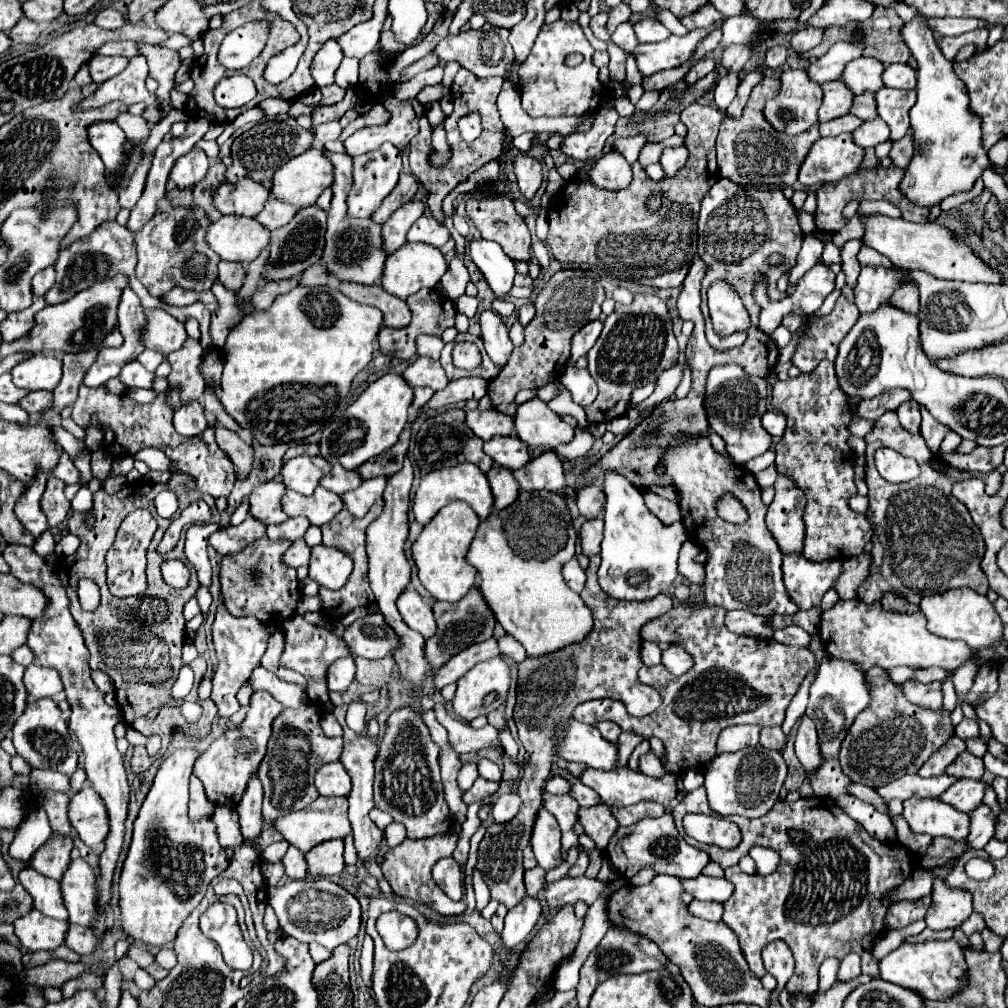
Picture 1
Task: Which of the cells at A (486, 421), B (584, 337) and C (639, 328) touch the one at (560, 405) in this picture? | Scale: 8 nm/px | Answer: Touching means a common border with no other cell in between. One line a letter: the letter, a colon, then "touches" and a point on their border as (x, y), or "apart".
A: apart
B: apart
C: touches (586, 416)

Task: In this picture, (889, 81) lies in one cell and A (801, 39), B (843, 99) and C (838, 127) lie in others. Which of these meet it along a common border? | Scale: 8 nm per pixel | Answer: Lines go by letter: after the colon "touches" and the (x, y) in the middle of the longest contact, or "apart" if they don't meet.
A: apart
B: apart
C: apart

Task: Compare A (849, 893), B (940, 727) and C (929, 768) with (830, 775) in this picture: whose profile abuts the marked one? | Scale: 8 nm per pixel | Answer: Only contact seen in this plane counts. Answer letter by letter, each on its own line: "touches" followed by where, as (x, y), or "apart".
A: touches (824, 797)
B: touches (842, 771)
C: apart

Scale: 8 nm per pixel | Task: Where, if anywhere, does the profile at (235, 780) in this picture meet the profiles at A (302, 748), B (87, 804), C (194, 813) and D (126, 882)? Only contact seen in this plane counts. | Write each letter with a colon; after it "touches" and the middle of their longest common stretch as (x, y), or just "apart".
A: touches (269, 738)
B: apart
C: touches (204, 789)
D: touches (193, 764)

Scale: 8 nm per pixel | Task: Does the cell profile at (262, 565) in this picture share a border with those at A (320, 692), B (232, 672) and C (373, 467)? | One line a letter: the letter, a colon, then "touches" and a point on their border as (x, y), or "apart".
A: touches (286, 618)
B: touches (246, 616)
C: apart

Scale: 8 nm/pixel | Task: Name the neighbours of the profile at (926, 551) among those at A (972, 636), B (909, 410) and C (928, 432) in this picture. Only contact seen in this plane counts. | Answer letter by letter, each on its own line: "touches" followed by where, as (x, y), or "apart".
A: touches (952, 589)
B: touches (903, 426)
C: touches (927, 445)

